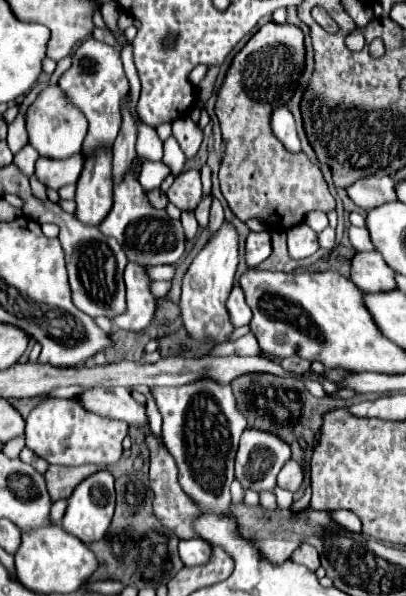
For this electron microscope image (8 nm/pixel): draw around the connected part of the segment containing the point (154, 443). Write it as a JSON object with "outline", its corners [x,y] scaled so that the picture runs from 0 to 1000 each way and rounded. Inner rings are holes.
{"outline":[[[362,730],[362,747],[372,753],[372,790],[367,790],[367,800],[372,800],[372,820],[382,827],[382,864],[387,871],[411,884],[421,888],[441,904],[470,904],[470,901],[485,901],[485,894],[475,891],[470,884],[470,874],[475,867],[485,864],[485,851],[475,847],[475,841],[446,824],[441,810],[436,810],[436,780],[431,773],[421,770],[421,763],[411,760],[411,753],[401,750],[401,743],[392,743],[377,730]]]}

